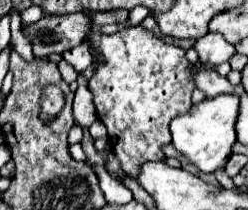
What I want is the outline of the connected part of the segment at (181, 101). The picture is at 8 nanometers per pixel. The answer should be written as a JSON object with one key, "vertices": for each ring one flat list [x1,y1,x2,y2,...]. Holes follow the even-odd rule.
{"vertices":[[139,25,121,29,113,35,93,31,87,41,97,47,101,57,99,73,89,79,97,117,109,131,111,149,115,151,123,171,135,177,143,163,165,161,163,145,171,143,169,121,191,107,191,93,195,89,191,79,193,63,187,61,185,49,163,43,163,39],[129,81,139,81,139,89,129,93],[129,97,133,97,133,107,129,107]]}

